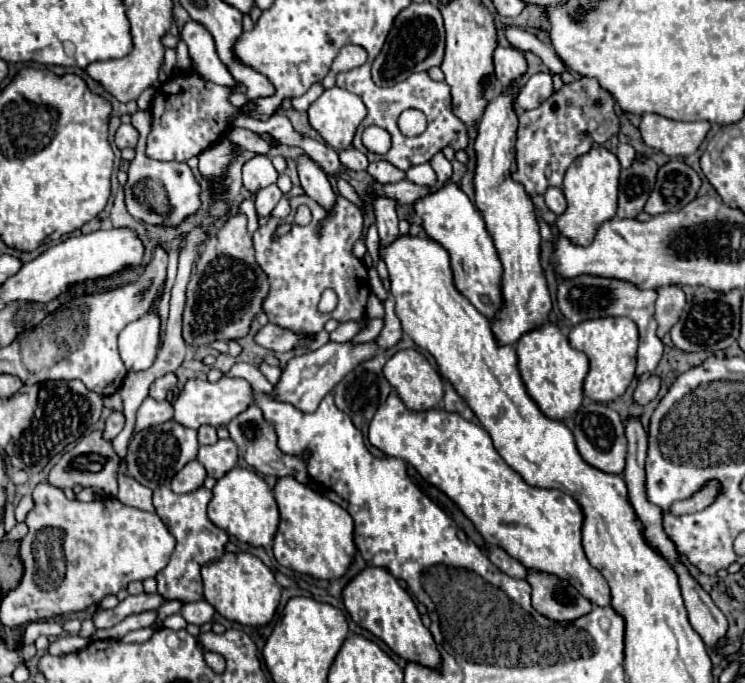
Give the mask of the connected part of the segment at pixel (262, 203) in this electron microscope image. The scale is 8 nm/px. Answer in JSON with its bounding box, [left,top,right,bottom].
[254,184,282,218]

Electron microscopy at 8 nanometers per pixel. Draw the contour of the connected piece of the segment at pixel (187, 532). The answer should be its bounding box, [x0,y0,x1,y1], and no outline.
[154,486,228,602]

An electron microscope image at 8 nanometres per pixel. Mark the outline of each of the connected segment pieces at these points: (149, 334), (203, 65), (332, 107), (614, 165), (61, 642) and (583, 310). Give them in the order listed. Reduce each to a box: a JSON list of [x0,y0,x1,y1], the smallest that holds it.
[[120,314,160,372],[180,20,234,86],[310,86,368,152],[556,146,620,246],[48,634,88,656],[556,276,664,374]]

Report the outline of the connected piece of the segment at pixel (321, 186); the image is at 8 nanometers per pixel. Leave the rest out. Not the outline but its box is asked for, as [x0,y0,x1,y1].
[296,154,336,210]

